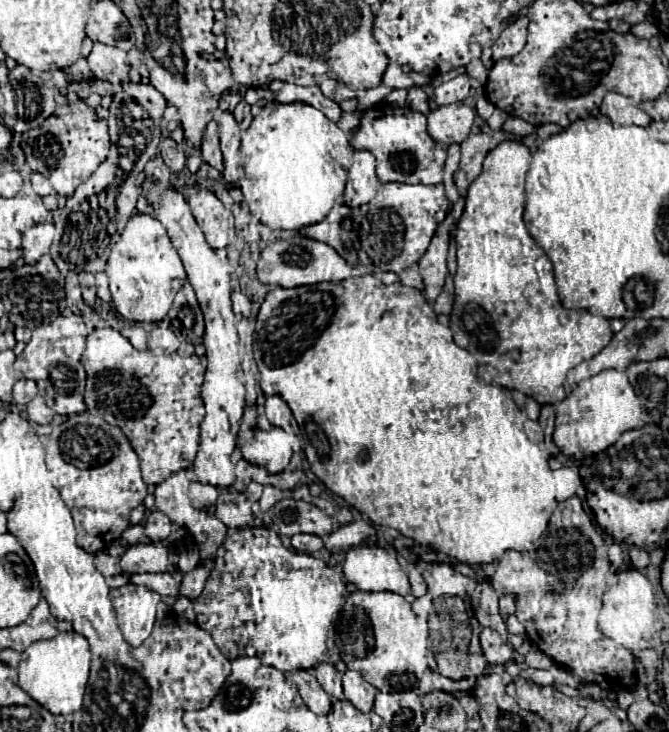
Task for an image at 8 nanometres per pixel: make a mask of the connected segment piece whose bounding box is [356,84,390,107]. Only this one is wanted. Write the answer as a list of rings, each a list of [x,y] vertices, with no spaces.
[[[384,84],[370,87],[370,89],[364,89],[364,91],[356,97],[356,105],[358,105],[358,107],[364,107],[364,105],[368,105],[368,103],[378,103],[378,101],[384,99],[388,93],[390,93],[390,88]]]

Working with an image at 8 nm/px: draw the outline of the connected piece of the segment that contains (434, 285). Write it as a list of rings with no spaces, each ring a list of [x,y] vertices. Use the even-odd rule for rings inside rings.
[[[462,199],[454,203],[454,207],[450,209],[446,221],[438,227],[436,235],[432,237],[428,249],[424,251],[424,255],[418,261],[418,271],[424,283],[424,297],[426,301],[432,301],[440,295],[442,287],[444,287],[444,273],[446,273],[446,247],[448,241],[456,229],[456,221],[462,215]]]

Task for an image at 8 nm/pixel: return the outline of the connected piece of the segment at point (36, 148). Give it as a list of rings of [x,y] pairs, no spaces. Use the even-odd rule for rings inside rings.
[[[82,99],[68,101],[58,105],[42,125],[24,131],[20,147],[24,151],[30,171],[44,175],[56,195],[70,197],[74,189],[82,181],[86,181],[94,173],[94,169],[106,159],[110,147],[108,123],[104,119],[96,119]]]

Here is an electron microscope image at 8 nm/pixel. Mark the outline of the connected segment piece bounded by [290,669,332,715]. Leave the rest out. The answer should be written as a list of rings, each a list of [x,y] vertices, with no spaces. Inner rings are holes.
[[[302,669],[290,675],[292,681],[298,685],[300,697],[306,705],[306,709],[310,709],[314,715],[326,715],[332,699],[326,695],[326,691],[322,689],[322,685],[316,679],[316,671],[314,669]]]

